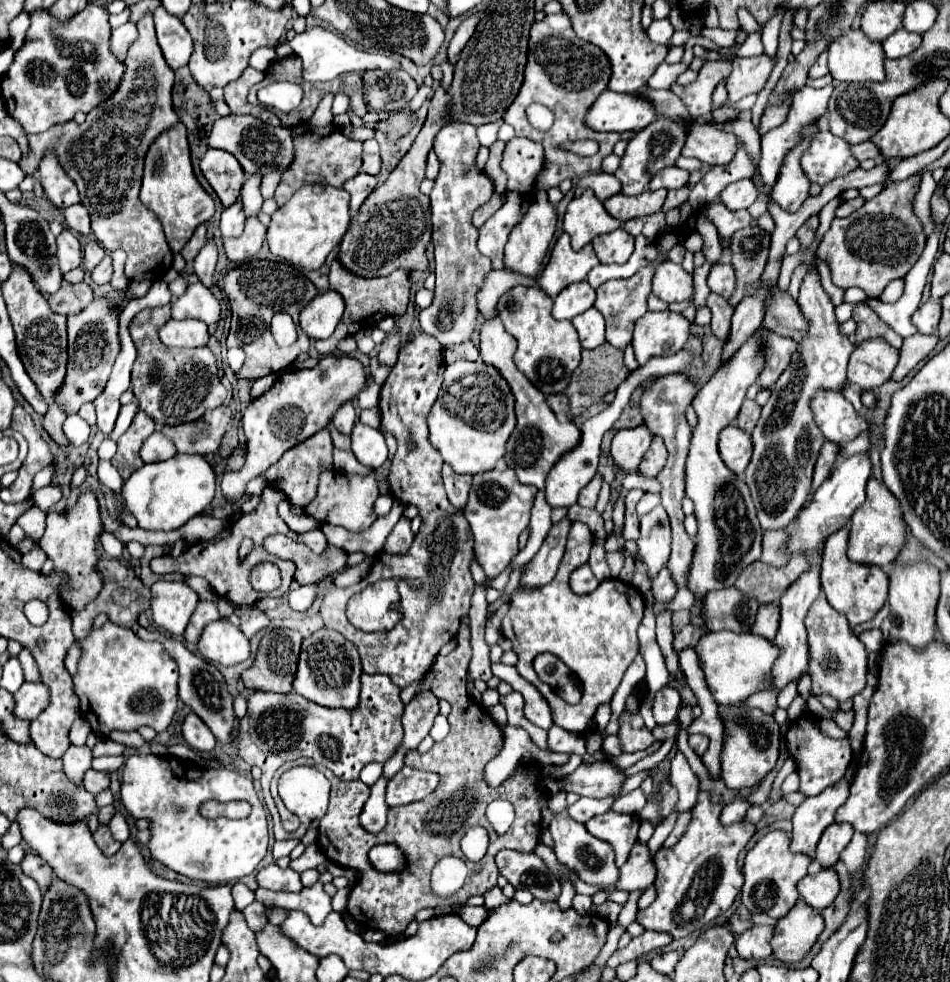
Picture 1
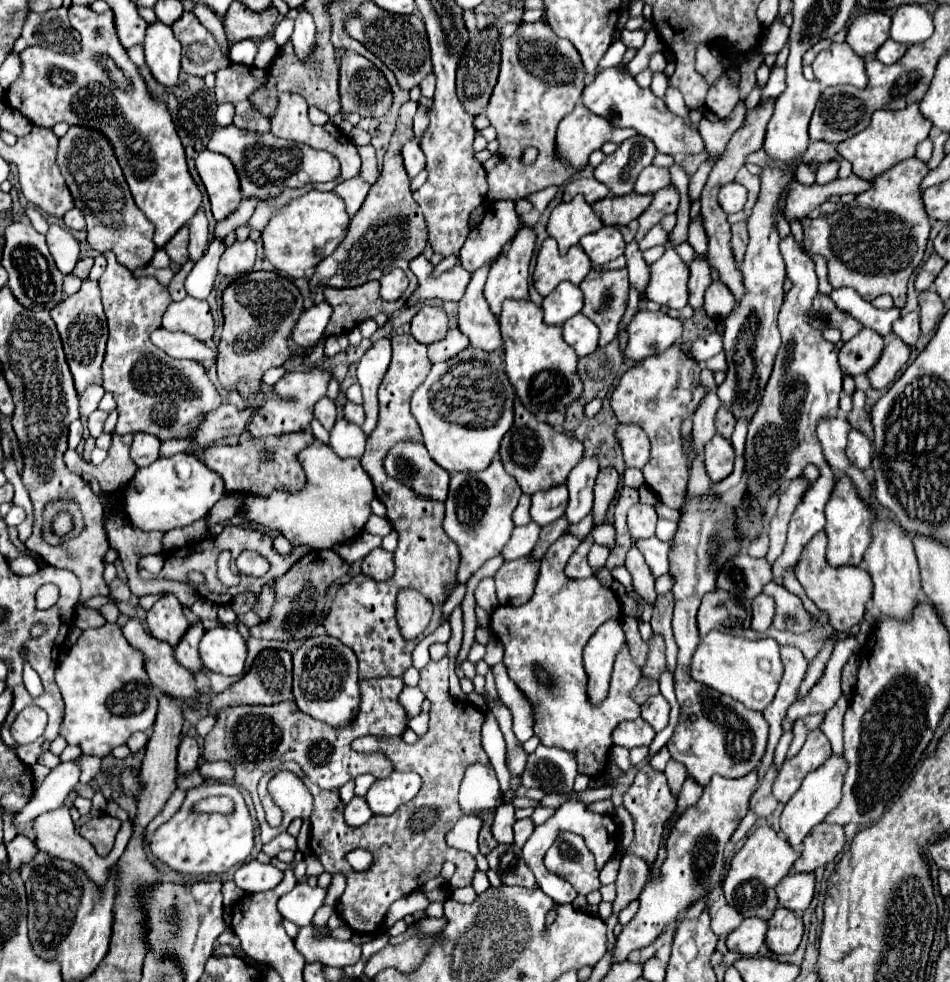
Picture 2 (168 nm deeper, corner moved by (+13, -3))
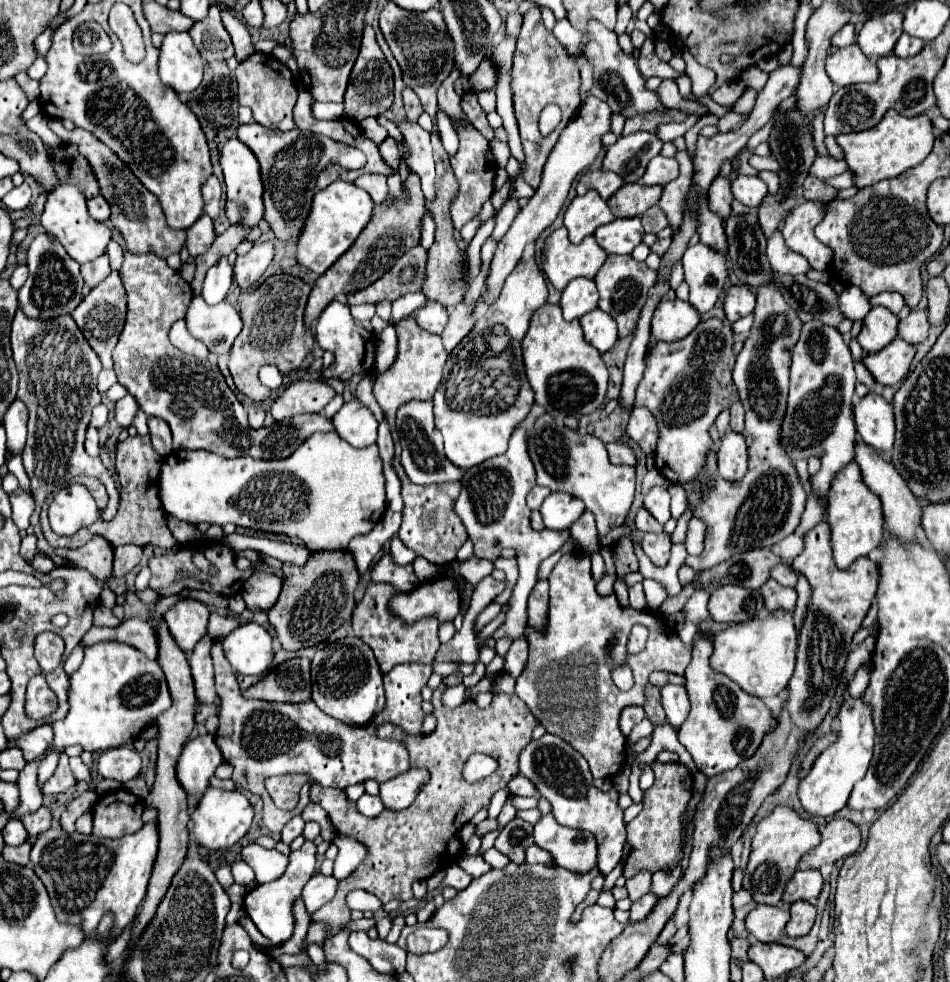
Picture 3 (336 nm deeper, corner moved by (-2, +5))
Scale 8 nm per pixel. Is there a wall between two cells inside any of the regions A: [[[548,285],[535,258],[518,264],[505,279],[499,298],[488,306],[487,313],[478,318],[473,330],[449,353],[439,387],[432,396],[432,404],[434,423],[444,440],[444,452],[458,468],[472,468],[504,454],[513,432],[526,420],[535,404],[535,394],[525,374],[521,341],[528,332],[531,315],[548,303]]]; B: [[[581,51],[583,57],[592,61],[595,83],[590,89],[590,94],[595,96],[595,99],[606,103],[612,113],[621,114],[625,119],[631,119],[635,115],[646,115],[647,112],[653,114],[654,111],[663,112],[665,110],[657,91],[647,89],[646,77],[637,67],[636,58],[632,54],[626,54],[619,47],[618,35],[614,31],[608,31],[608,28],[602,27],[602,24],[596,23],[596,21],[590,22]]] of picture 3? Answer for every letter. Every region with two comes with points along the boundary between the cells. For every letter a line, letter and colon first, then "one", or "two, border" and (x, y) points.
A: one
B: one

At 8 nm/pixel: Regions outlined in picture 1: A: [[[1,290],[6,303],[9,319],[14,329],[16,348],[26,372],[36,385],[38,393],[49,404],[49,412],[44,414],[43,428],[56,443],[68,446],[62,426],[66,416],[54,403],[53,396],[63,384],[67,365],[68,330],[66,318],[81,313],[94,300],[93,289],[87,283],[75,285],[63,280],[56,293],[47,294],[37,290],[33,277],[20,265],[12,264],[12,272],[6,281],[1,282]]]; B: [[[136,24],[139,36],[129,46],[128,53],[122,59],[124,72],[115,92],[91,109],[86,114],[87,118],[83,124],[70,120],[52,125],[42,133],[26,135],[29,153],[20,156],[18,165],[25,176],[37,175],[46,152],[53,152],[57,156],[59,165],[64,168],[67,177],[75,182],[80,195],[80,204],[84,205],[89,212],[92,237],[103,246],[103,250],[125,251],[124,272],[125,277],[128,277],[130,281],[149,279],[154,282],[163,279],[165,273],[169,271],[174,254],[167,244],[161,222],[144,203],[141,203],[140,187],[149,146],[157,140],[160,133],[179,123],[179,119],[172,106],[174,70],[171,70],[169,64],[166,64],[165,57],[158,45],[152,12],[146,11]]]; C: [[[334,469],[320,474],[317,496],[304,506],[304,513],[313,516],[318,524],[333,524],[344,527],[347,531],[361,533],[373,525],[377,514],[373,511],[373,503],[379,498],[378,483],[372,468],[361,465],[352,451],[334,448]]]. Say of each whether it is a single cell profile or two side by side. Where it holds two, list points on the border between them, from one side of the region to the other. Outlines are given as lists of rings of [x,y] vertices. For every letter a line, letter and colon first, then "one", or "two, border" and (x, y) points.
A: two, border (40, 292), (45, 302), (54, 312), (66, 317)
B: one
C: two, border (334, 469), (355, 475), (364, 475), (371, 471)

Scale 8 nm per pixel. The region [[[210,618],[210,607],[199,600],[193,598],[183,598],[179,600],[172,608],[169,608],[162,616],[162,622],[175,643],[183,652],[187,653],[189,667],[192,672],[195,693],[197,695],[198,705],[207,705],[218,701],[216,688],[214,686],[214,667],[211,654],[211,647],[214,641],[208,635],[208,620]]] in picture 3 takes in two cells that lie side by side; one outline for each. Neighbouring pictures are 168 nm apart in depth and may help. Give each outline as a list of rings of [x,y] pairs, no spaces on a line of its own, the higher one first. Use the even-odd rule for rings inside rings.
[[[183,598],[162,616],[162,622],[179,648],[190,653],[208,635],[210,607],[193,598]]]
[[[203,636],[195,648],[187,654],[198,705],[207,705],[218,701],[214,686],[214,667],[211,654],[213,644],[211,636]]]

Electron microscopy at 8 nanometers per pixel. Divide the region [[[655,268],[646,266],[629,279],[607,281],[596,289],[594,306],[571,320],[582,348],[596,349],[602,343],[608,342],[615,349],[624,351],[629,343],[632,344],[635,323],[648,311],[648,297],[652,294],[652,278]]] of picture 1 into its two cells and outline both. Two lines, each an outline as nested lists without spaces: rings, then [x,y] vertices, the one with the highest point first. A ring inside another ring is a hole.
[[[646,266],[629,279],[607,281],[596,289],[594,306],[603,315],[606,324],[606,342],[615,349],[624,351],[629,343],[632,344],[635,323],[648,311],[648,297],[652,294],[652,278],[655,268]]]
[[[595,306],[573,317],[571,324],[578,333],[582,348],[596,349],[596,347],[606,342],[606,324],[603,315]]]

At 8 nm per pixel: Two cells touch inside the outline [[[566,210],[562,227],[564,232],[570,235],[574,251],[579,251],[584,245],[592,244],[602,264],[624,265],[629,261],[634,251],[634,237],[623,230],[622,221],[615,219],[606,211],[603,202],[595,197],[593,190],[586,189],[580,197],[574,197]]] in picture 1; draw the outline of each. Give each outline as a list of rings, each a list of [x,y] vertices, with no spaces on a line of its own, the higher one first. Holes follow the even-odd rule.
[[[586,189],[580,197],[574,197],[566,210],[562,227],[570,235],[574,251],[592,244],[598,235],[622,228],[622,221],[606,211],[603,202],[595,197],[591,189]]]
[[[623,228],[594,237],[592,246],[602,264],[624,265],[634,251],[634,237]]]

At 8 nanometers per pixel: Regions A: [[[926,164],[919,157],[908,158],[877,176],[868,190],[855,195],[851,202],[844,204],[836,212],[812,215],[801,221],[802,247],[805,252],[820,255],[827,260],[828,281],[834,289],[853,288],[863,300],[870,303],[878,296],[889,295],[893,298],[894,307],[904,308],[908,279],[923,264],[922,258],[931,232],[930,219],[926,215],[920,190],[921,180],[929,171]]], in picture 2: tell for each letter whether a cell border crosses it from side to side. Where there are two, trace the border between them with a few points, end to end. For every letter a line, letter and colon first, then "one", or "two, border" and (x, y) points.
A: one

